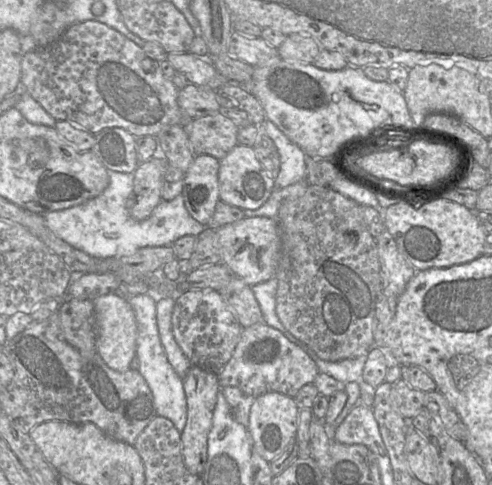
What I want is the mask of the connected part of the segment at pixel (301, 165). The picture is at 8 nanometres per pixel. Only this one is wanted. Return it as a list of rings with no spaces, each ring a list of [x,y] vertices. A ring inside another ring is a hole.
[[[267,118],[260,124],[275,143],[280,156],[280,171],[275,179],[275,188],[281,189],[307,177],[306,153],[292,142],[271,120]]]

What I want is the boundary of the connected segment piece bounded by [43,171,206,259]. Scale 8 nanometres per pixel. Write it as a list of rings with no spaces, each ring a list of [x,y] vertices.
[[[108,171],[110,182],[108,187],[97,197],[79,205],[43,214],[47,227],[60,239],[86,254],[97,258],[115,258],[131,256],[144,247],[162,247],[172,245],[183,236],[198,236],[206,228],[196,221],[187,211],[182,194],[171,201],[162,200],[152,214],[143,221],[134,220],[130,215],[131,199],[134,192],[134,173]]]

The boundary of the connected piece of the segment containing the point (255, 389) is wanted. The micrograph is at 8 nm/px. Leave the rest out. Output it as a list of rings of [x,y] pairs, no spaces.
[[[263,321],[243,328],[231,359],[217,375],[222,388],[234,386],[254,397],[275,391],[294,398],[304,385],[313,384],[319,373],[314,360],[302,348]]]

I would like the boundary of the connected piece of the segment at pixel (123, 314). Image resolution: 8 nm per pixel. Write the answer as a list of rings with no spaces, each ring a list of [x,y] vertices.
[[[114,293],[96,298],[94,301],[96,314],[96,349],[103,361],[111,369],[125,372],[136,356],[137,324],[134,310],[129,302]]]

